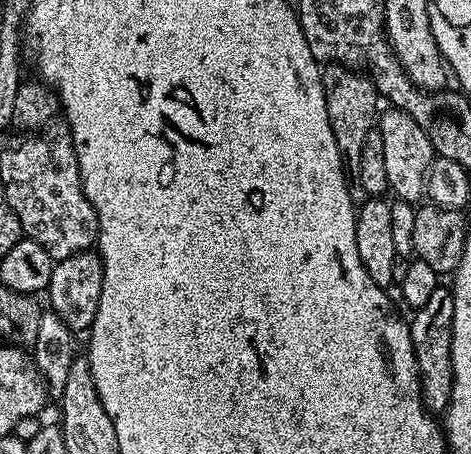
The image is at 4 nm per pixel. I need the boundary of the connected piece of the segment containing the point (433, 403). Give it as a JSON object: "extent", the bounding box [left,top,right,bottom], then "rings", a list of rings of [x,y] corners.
{"extent":[408,287,455,411],"rings":[[[438,287],[432,293],[431,299],[423,303],[412,314],[408,322],[409,334],[415,359],[417,360],[417,374],[421,376],[421,397],[425,401],[425,408],[430,411],[444,411],[449,406],[451,391],[453,390],[453,364],[451,363],[451,339],[453,338],[453,316],[455,303],[453,291],[449,287]]]}

